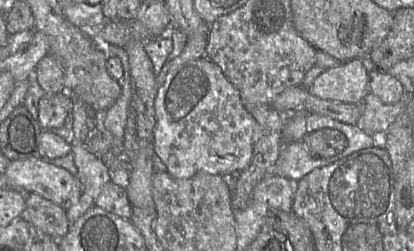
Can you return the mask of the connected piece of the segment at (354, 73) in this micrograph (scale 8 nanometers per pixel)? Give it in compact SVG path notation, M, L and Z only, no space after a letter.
M355 58L324 70L309 88L309 93L325 100L362 104L369 93L369 81L365 59Z

